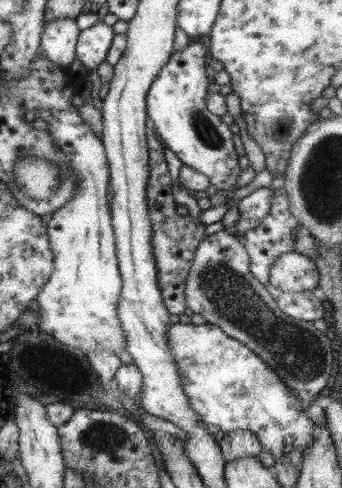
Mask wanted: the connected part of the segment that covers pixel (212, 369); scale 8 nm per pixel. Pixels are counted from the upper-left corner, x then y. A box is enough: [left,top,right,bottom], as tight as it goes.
[167,323,315,461]

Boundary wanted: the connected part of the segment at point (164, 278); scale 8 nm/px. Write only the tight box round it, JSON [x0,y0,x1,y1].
[146,129,206,316]

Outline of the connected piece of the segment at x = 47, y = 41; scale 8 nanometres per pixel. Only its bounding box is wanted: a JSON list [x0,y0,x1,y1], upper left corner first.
[41,18,80,69]

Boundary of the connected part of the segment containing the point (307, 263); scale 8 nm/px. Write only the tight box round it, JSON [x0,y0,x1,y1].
[269,251,319,293]

